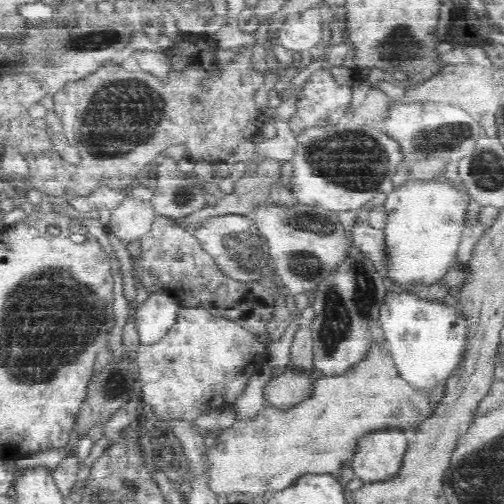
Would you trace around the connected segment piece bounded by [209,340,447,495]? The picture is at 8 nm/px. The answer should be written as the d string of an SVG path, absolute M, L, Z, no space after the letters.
M388 342L368 343L367 352L360 361L338 375L317 380L314 396L290 409L266 406L252 422L234 423L217 433L217 445L209 450L212 480L210 488L228 495L230 492L260 492L290 486L302 476L319 473L339 473L342 466L360 451L361 440L378 431L396 430L411 435L438 407L438 397L446 390L447 379L442 378L432 387L418 389L408 384L394 363Z

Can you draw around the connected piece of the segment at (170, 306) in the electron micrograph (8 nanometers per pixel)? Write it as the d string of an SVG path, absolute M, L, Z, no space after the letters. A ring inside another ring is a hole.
M151 294L137 307L136 326L142 345L152 345L161 340L179 319L182 304L165 294Z

